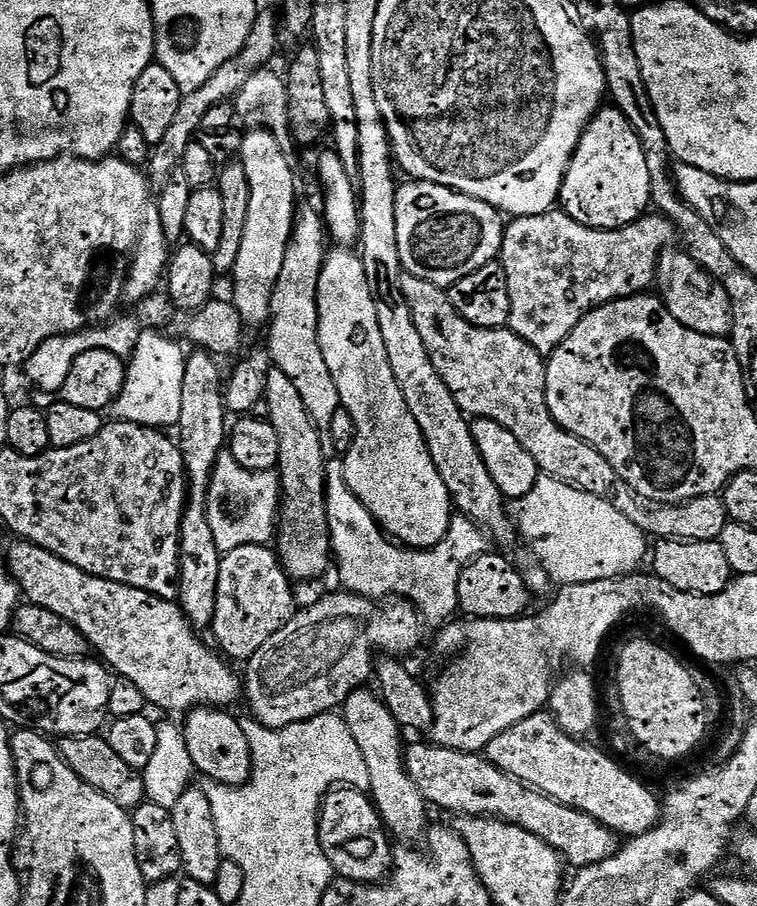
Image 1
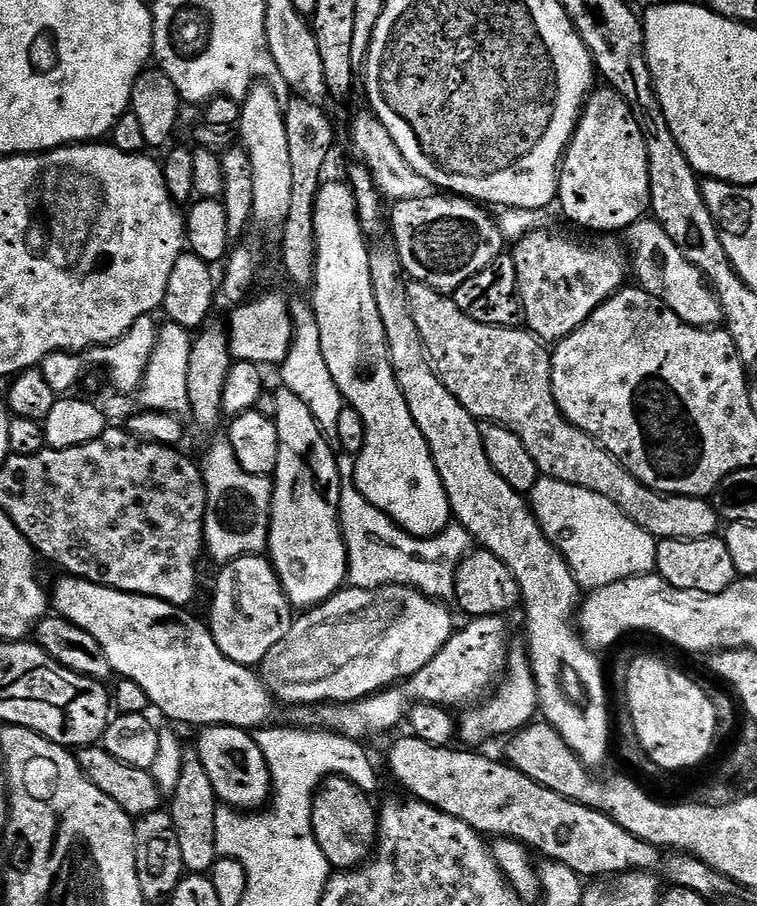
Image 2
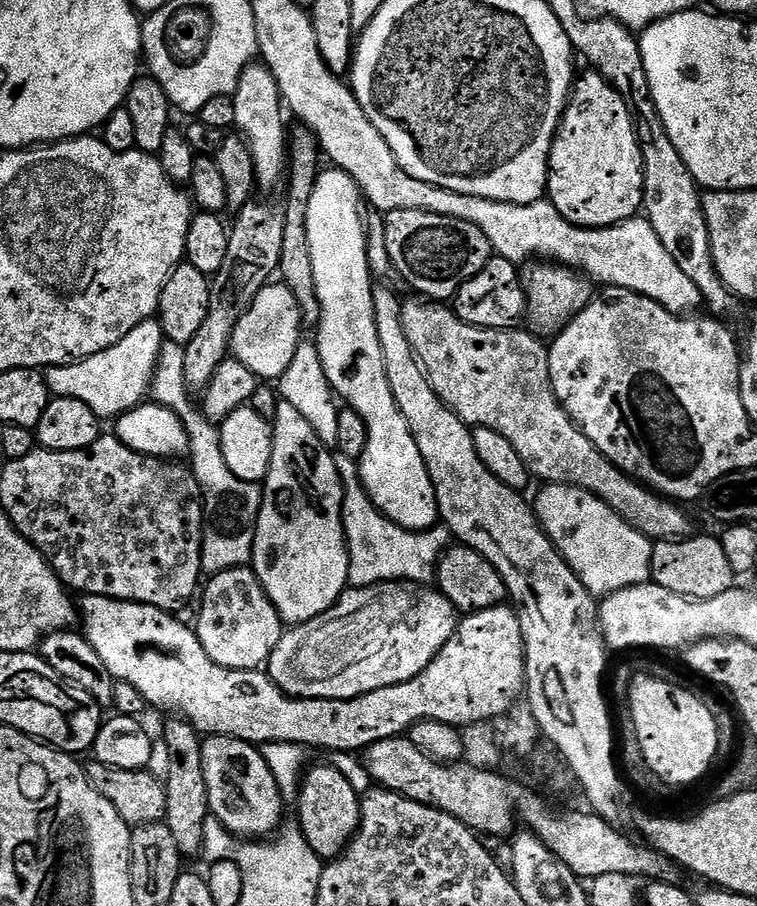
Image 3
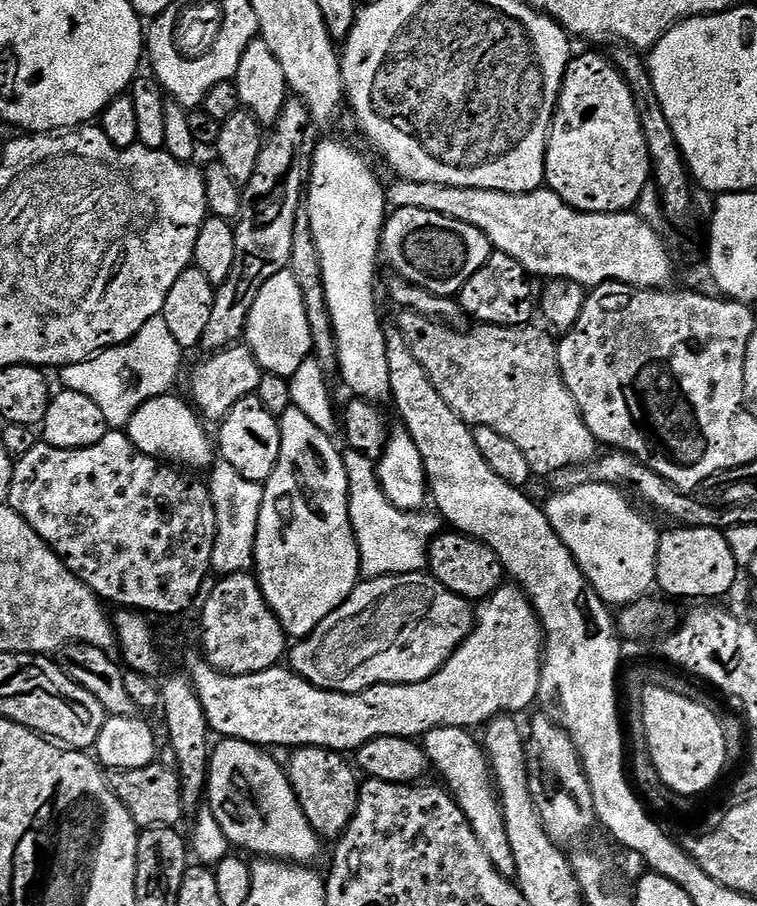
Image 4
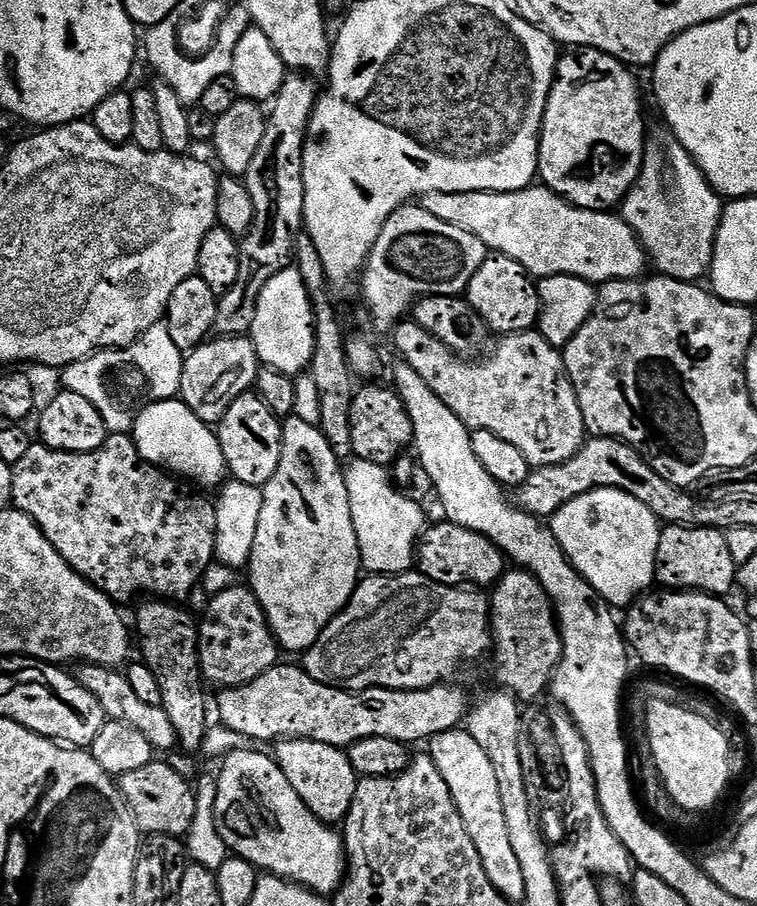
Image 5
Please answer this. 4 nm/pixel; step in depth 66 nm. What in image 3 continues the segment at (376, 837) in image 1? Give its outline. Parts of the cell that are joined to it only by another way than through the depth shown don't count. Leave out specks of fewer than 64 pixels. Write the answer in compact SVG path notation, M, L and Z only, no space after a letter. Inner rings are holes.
M335 763L316 764L307 769L302 777L298 793L300 800L300 821L298 827L303 832L306 842L318 854L321 861L331 862L344 853L349 842L360 829L361 793L354 790L354 786L336 768Z

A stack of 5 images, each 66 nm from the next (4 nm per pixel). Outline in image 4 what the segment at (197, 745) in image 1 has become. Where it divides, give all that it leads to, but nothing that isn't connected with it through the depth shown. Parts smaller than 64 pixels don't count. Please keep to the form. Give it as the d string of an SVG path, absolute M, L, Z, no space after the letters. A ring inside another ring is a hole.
M221 739L213 747L212 755L208 757L207 807L212 809L222 834L233 849L245 848L246 851L253 852L253 857L256 858L302 863L306 866L315 865L315 860L320 856L322 837L310 826L294 794L287 771L282 769L281 761L279 764L272 756L275 755L269 754L263 747L241 740Z

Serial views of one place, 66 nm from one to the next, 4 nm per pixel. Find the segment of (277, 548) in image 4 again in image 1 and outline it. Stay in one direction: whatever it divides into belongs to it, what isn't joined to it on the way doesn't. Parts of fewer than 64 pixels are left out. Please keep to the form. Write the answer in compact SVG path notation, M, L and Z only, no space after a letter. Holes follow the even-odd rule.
M275 366L268 368L268 381L263 399L270 406L268 421L272 423L274 431L278 434L278 450L280 451L280 463L278 465L280 491L282 493L282 519L278 524L280 562L284 566L284 571L293 581L316 580L327 568L330 568L330 557L332 556L332 540L328 536L330 519L330 513L328 513L328 472L324 469L326 444L322 439L322 433L307 412L306 404L302 402L302 394L298 394L294 382L290 378L286 378L286 374L282 374L280 368Z

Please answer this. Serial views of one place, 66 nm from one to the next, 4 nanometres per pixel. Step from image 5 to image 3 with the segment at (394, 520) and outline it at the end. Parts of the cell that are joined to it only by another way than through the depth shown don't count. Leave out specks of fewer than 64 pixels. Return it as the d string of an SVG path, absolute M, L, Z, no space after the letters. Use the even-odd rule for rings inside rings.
M344 520L344 539L348 542L348 583L354 588L365 588L371 584L384 584L387 580L412 580L415 584L427 585L435 581L440 557L448 551L454 537L444 523L437 523L434 528L424 531L412 531L398 526L393 520Z

